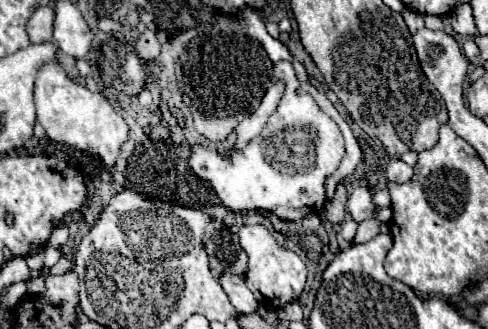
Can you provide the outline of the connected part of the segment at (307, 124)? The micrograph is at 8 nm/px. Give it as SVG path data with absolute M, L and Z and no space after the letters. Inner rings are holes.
M288 60L276 62L274 74L278 78L286 80L286 92L284 92L284 98L278 104L276 112L266 122L262 134L258 138L254 138L252 142L248 142L246 148L240 148L240 150L232 148L226 154L219 153L213 146L194 144L190 148L188 164L198 178L212 184L218 198L222 200L222 204L228 210L234 210L234 212L260 210L260 212L272 212L282 220L298 220L302 216L320 212L320 208L324 206L324 200L326 200L324 180L338 168L338 164L344 156L344 138L342 138L342 132L336 126L336 122L332 118L328 118L316 106L316 102L310 94L298 94L296 92L298 80L296 80L292 62L288 62Z

